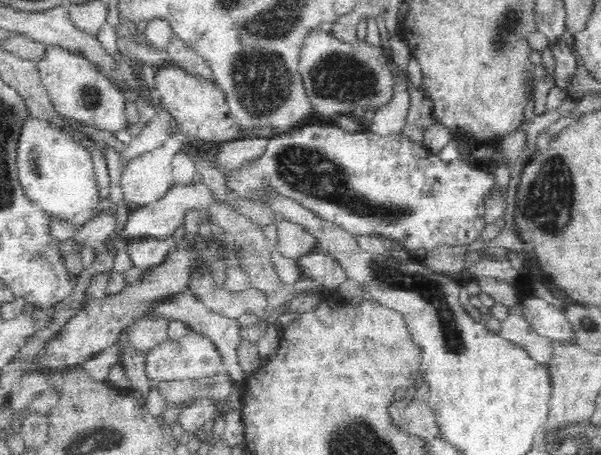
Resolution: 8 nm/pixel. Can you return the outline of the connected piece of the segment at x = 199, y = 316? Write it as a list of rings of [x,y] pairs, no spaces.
[[[179,291],[165,296],[165,298],[159,298],[155,302],[151,302],[151,306],[145,310],[147,317],[153,317],[154,319],[163,319],[167,322],[179,321],[186,330],[200,332],[206,334],[212,341],[218,346],[219,352],[224,362],[224,371],[229,372],[239,383],[240,388],[243,384],[243,376],[240,376],[240,370],[237,366],[237,354],[238,348],[244,341],[241,332],[241,323],[234,318],[227,318],[221,315],[217,315],[211,311],[207,311],[203,304],[199,304],[199,301],[189,293],[189,291]]]

